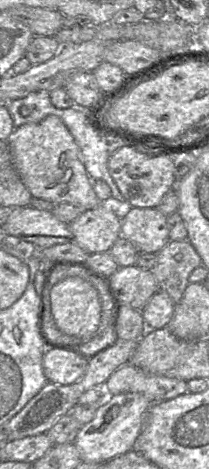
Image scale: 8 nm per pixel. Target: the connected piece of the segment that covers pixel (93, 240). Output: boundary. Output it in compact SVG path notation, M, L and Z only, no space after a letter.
M102 203L68 224L74 242L88 254L108 252L121 236L121 219Z

